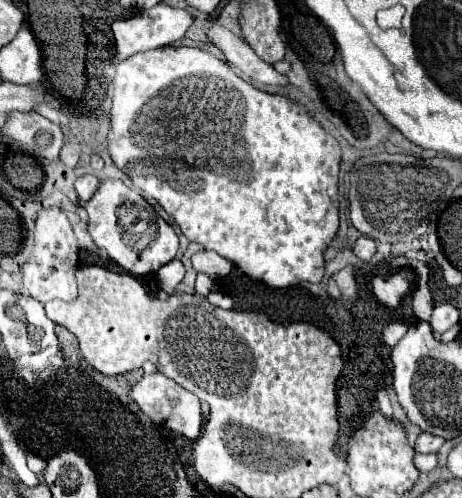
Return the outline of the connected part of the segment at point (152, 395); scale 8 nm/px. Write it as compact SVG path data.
M154 373L154 375L144 375L140 383L136 383L130 391L132 399L138 403L138 407L158 425L172 429L176 433L186 435L190 441L196 441L200 435L200 427L202 427L202 413L200 413L200 401L196 395L192 395L190 391L186 391L184 387L180 387L178 383L174 383L172 379L164 377L162 373Z

